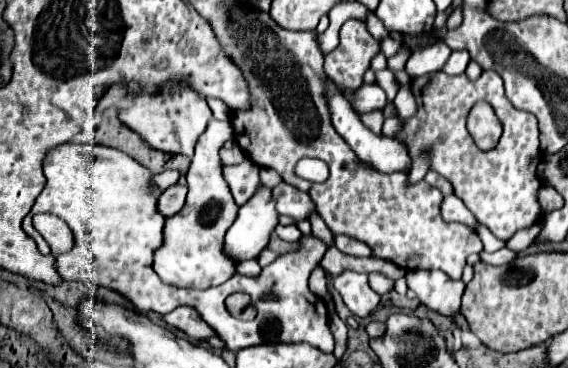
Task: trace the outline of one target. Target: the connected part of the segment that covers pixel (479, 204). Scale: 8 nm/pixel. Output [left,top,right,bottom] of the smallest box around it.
[395,71,543,241]

